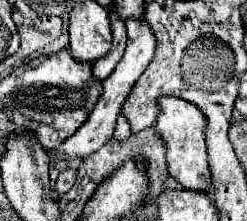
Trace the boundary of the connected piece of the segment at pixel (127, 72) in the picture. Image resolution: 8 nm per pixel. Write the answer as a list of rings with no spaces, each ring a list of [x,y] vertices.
[[[144,19],[140,21],[126,21],[126,27],[128,27],[128,45],[126,45],[126,51],[124,51],[124,57],[120,59],[120,63],[116,65],[116,69],[112,71],[112,75],[102,83],[102,97],[98,97],[90,117],[86,119],[86,123],[78,129],[78,133],[74,133],[74,137],[68,137],[60,149],[58,149],[58,155],[60,157],[68,157],[68,159],[76,159],[76,157],[88,157],[92,155],[94,151],[98,151],[106,141],[112,139],[112,133],[116,129],[116,119],[120,115],[120,107],[122,103],[126,101],[132,85],[136,83],[136,79],[142,75],[142,71],[148,67],[152,55],[154,55],[154,33],[152,29],[148,27],[148,23]]]

